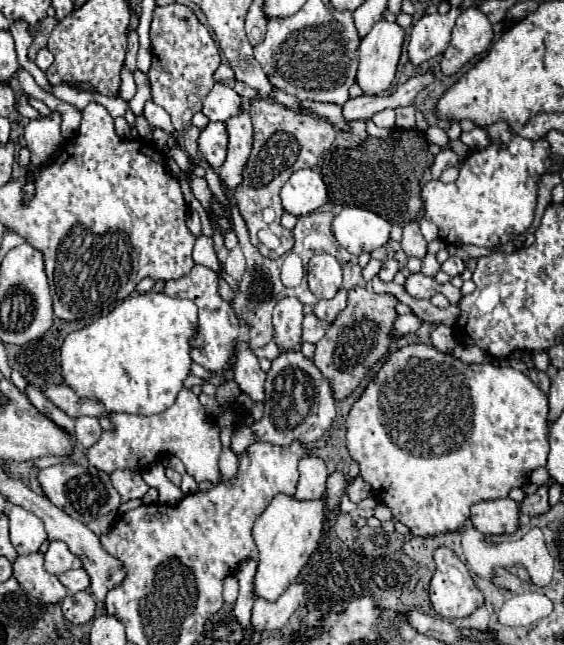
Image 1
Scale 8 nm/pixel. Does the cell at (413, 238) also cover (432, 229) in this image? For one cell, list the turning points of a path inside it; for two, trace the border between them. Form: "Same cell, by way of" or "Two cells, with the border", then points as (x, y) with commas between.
Two cells, with the border (419, 221), (422, 236), (424, 236), (424, 238), (429, 242)

